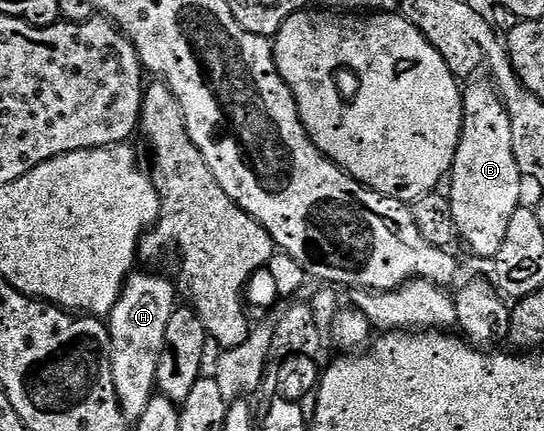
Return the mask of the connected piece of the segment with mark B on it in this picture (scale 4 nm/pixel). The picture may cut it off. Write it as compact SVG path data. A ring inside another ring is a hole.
M480 79L469 80L462 89L464 126L447 182L446 196L455 232L464 236L465 243L478 256L492 259L502 247L502 239L506 239L506 227L514 211L521 208L522 174L518 159L514 159L514 131L500 92L491 80L476 80Z

